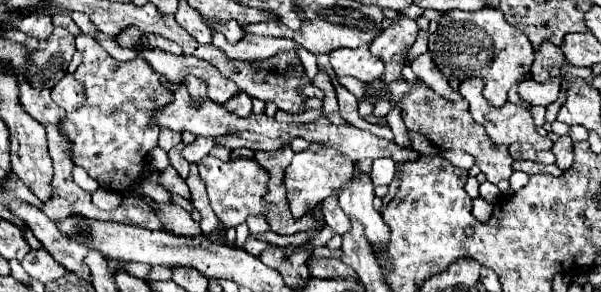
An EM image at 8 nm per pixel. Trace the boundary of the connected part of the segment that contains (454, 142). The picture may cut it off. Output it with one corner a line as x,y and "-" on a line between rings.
399,80
399,82
393,82
393,84
387,84
389,92
383,92
383,90
375,90
371,84
367,84
367,94
365,94
365,100
369,100
371,104
375,104
379,98
387,98
387,100
395,100
395,106
397,102
401,100
401,112
403,112
403,120
405,120
405,126
413,132
421,132
425,138
429,138
433,144
437,144
439,148
443,150
449,150
449,148
461,148
463,152
469,152
471,156
475,156
475,164
479,166
479,170
487,176
489,182
497,184
499,180
507,180
511,174
513,174
513,158
507,150
507,146
495,146
489,138
489,134
483,130
481,124
473,122
471,114
469,114
469,106
467,106
467,100
459,100
459,102
447,102
445,98
439,98
433,94
433,90
429,86
425,86
423,82
417,82
417,84
407,84
405,80

